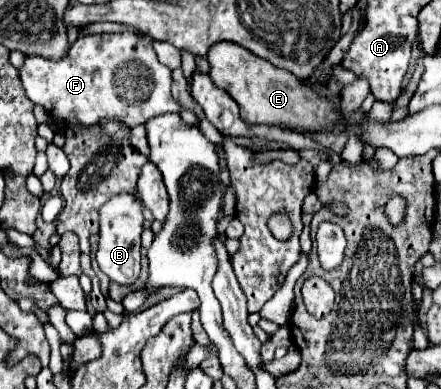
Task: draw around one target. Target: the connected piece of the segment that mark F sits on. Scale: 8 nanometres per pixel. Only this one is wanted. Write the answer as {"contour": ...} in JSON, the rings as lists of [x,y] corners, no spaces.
{"contour":[[[132,32],[80,36],[62,60],[28,56],[20,68],[20,80],[28,98],[50,116],[62,118],[66,126],[76,122],[92,126],[104,120],[122,120],[134,128],[160,114],[182,112],[180,102],[170,92],[172,72],[158,62],[152,50],[152,38],[138,38]]]}

